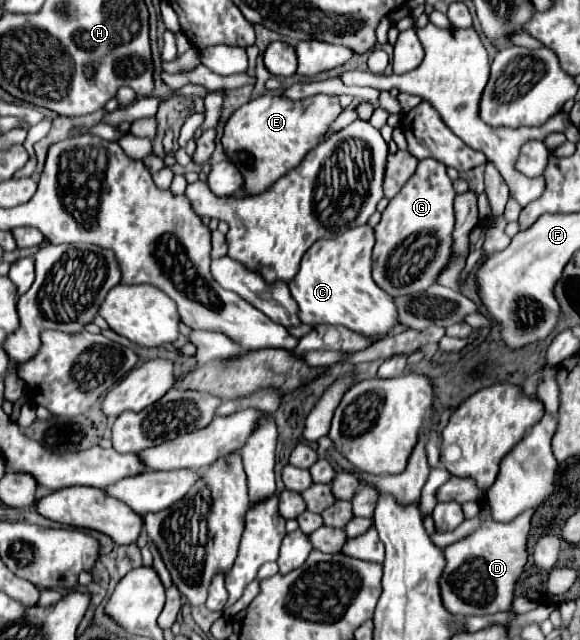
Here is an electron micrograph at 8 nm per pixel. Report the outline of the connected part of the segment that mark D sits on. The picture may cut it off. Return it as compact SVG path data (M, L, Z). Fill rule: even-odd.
M485 501L479 517L481 525L461 541L443 549L445 569L441 573L443 605L453 615L493 615L511 611L513 591L527 563L527 535L535 509L527 509L509 523L489 521L489 503Z

